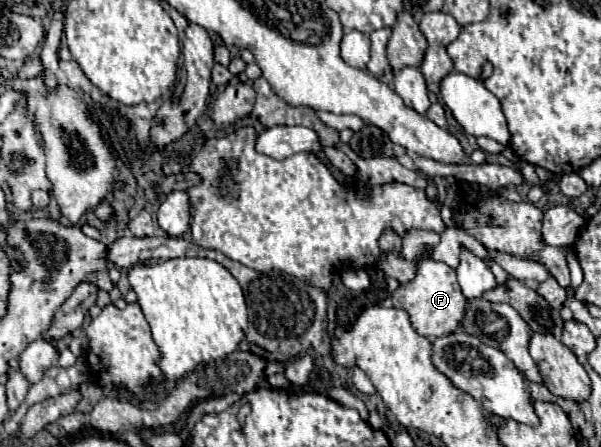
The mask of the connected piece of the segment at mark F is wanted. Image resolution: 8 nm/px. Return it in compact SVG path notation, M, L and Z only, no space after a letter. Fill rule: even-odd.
M427 255L421 257L417 277L413 281L401 285L393 293L391 299L393 299L393 305L397 309L403 309L409 313L415 331L419 335L425 335L431 339L445 337L445 335L453 333L459 327L463 313L465 313L465 305L467 305L467 299L461 293L461 287L459 287L457 277L455 277L455 269L445 265L445 263L431 261Z

